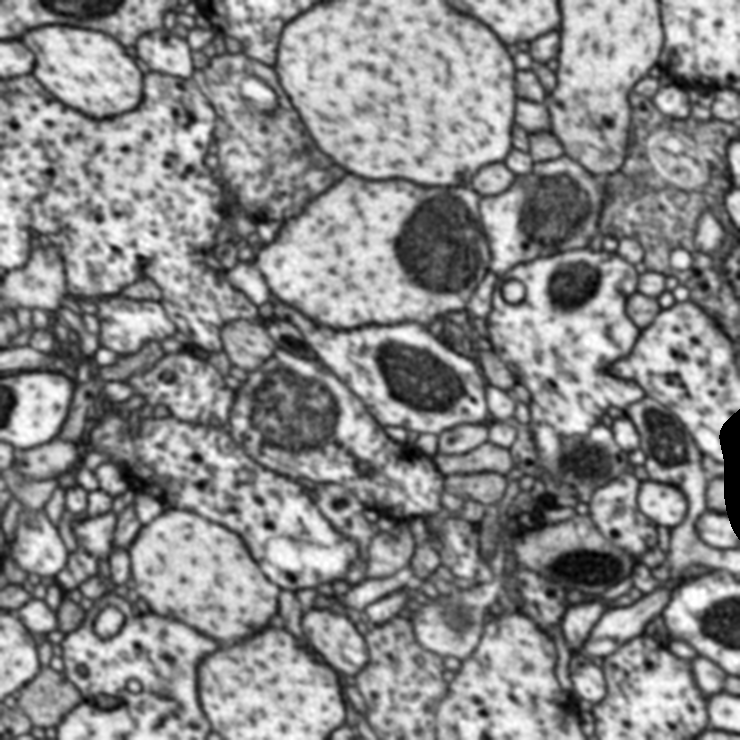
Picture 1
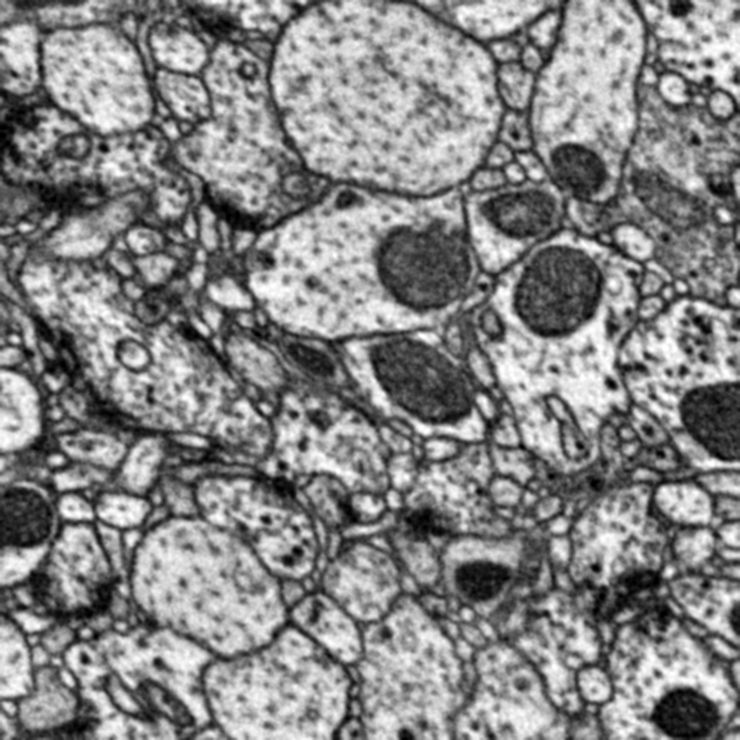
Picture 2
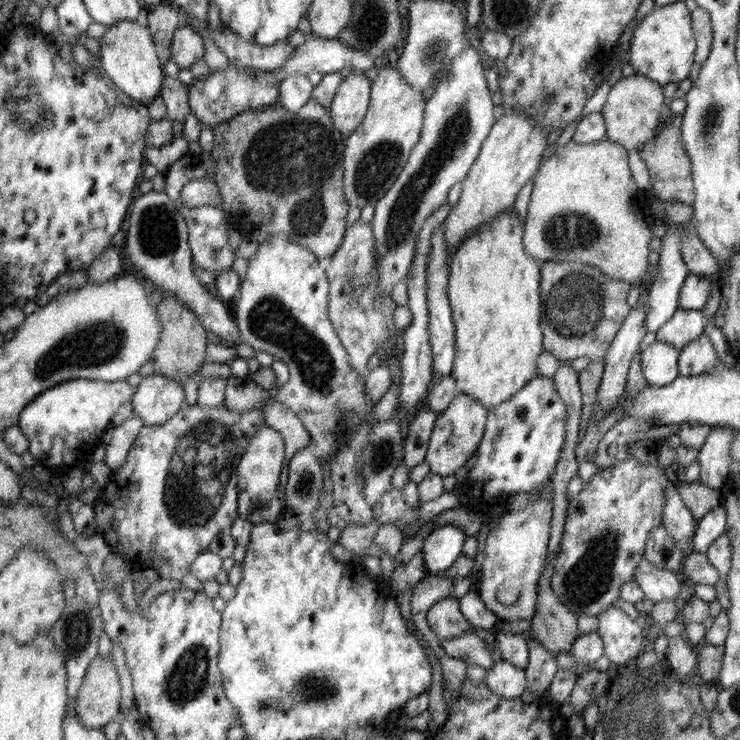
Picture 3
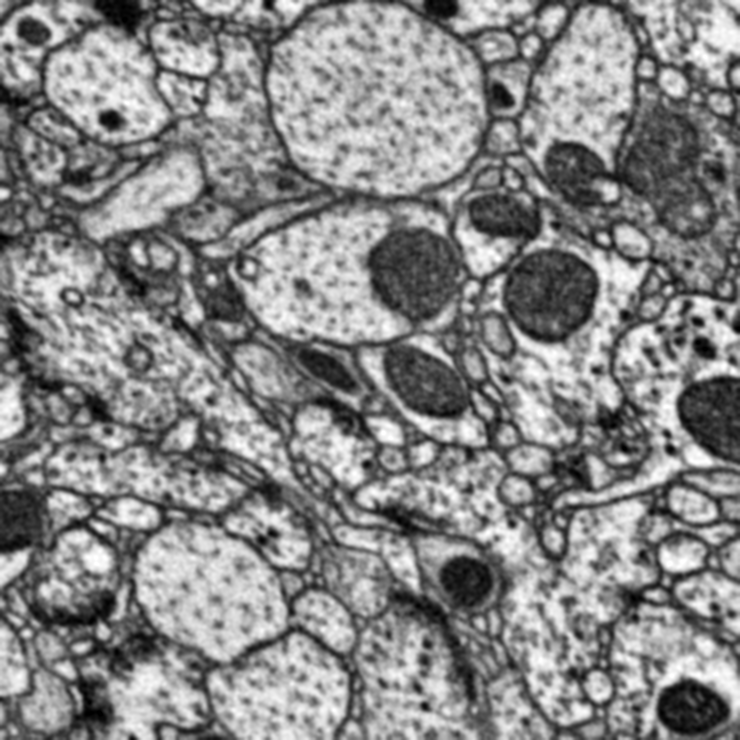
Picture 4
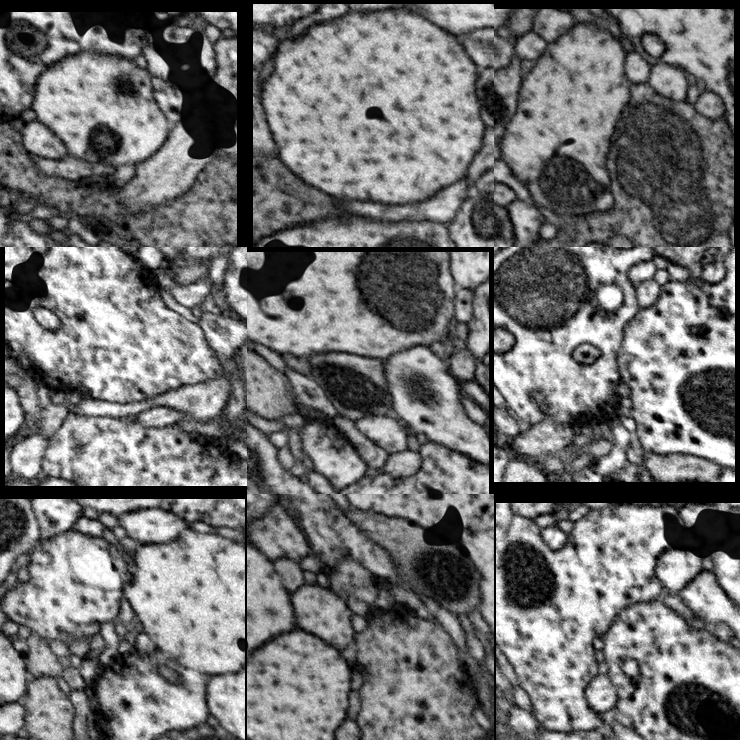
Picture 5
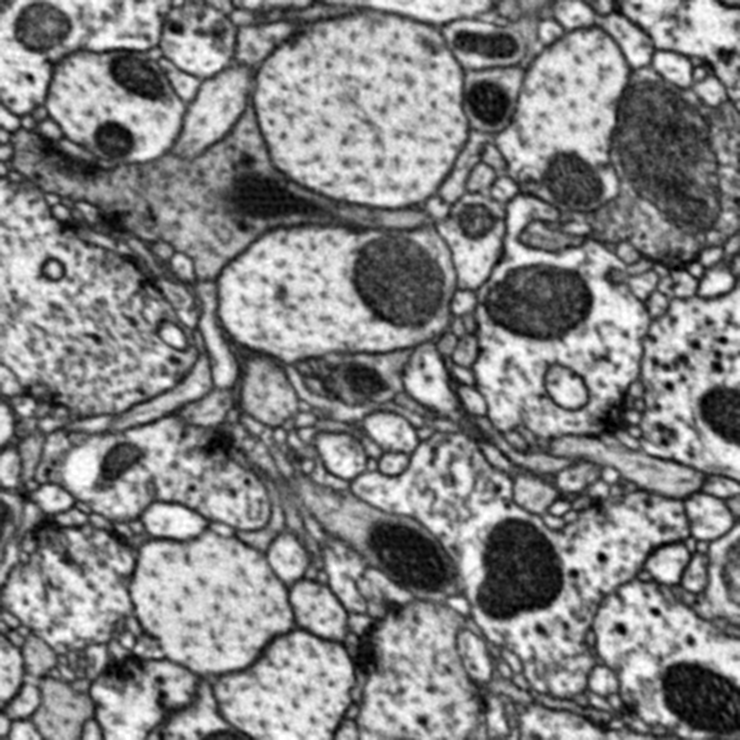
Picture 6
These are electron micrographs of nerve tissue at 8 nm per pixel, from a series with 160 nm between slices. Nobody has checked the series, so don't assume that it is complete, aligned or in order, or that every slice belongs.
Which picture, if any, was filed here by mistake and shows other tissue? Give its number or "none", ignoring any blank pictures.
3

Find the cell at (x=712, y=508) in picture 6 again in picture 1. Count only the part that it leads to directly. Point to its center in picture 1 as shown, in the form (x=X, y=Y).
(x=666, y=505)

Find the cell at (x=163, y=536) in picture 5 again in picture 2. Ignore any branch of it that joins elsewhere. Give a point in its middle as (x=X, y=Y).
(x=126, y=511)

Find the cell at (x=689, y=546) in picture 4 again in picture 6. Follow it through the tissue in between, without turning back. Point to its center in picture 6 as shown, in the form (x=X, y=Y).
(x=667, y=567)

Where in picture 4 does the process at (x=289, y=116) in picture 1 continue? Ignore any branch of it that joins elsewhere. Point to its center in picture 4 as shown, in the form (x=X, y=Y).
(x=245, y=160)

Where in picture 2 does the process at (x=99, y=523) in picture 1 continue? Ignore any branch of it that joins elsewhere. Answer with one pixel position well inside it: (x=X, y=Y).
(x=78, y=576)

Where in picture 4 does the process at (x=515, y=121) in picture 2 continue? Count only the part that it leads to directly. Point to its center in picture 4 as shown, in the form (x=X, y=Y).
(x=503, y=140)

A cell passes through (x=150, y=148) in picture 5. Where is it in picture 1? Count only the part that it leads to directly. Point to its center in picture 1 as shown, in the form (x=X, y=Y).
(x=90, y=70)

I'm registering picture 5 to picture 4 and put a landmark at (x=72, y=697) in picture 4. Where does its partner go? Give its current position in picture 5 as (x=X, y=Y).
(x=70, y=702)

